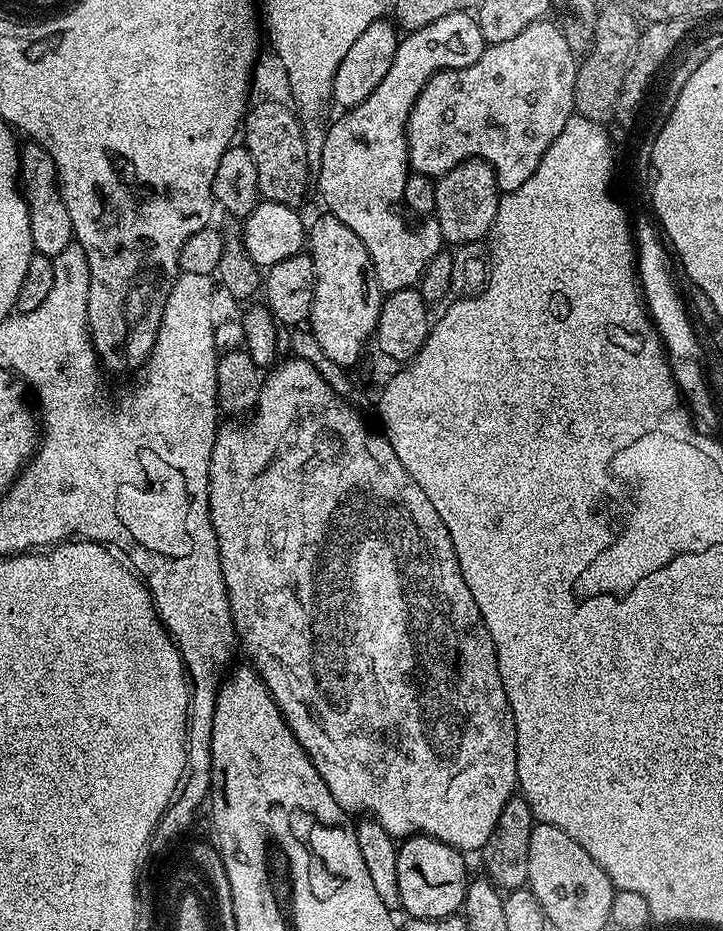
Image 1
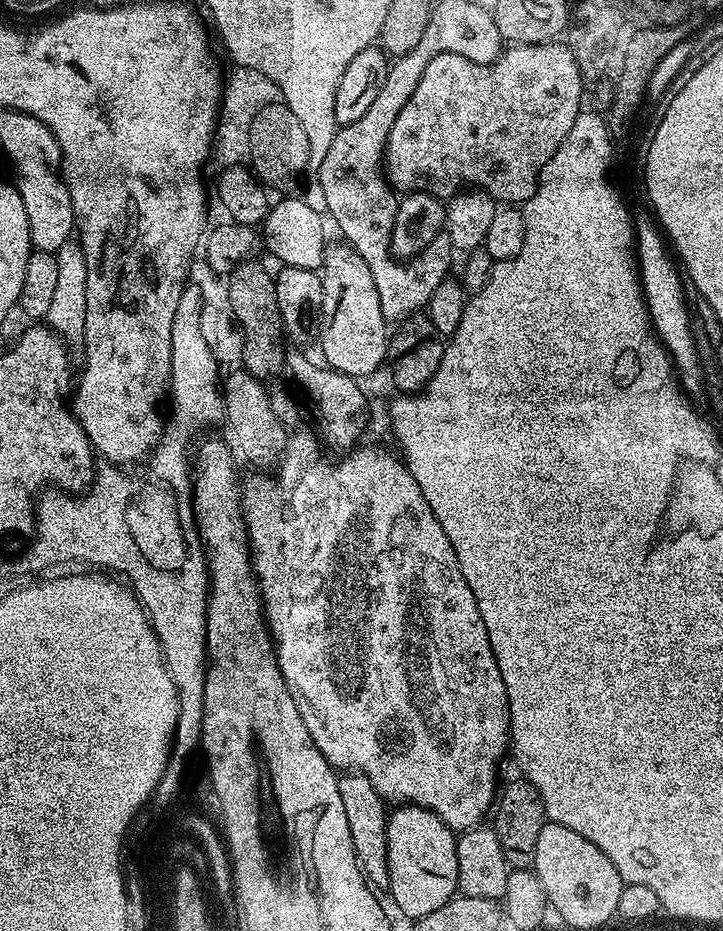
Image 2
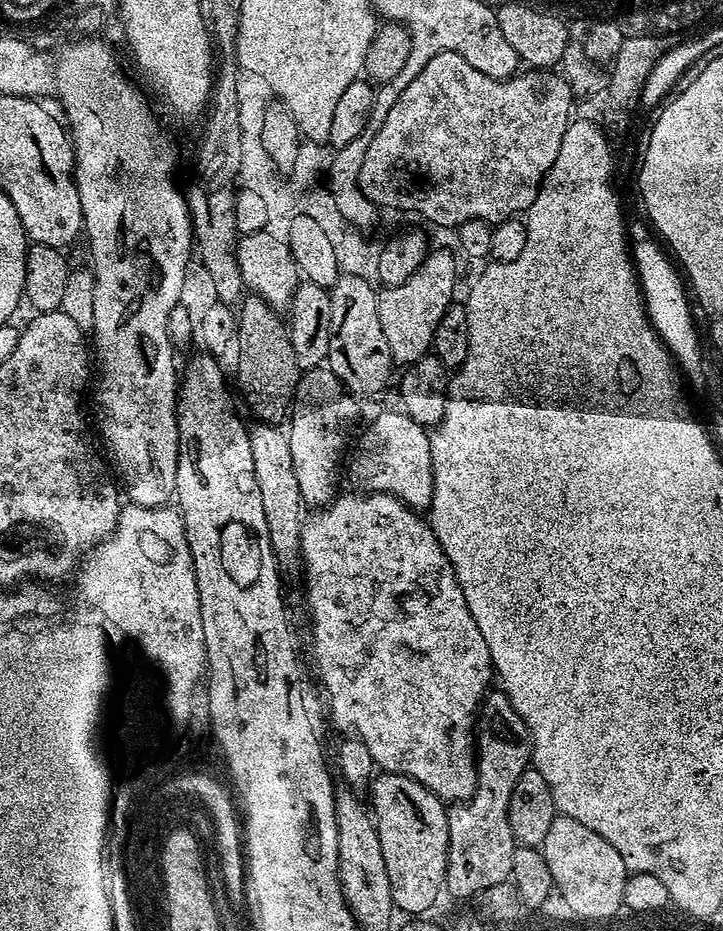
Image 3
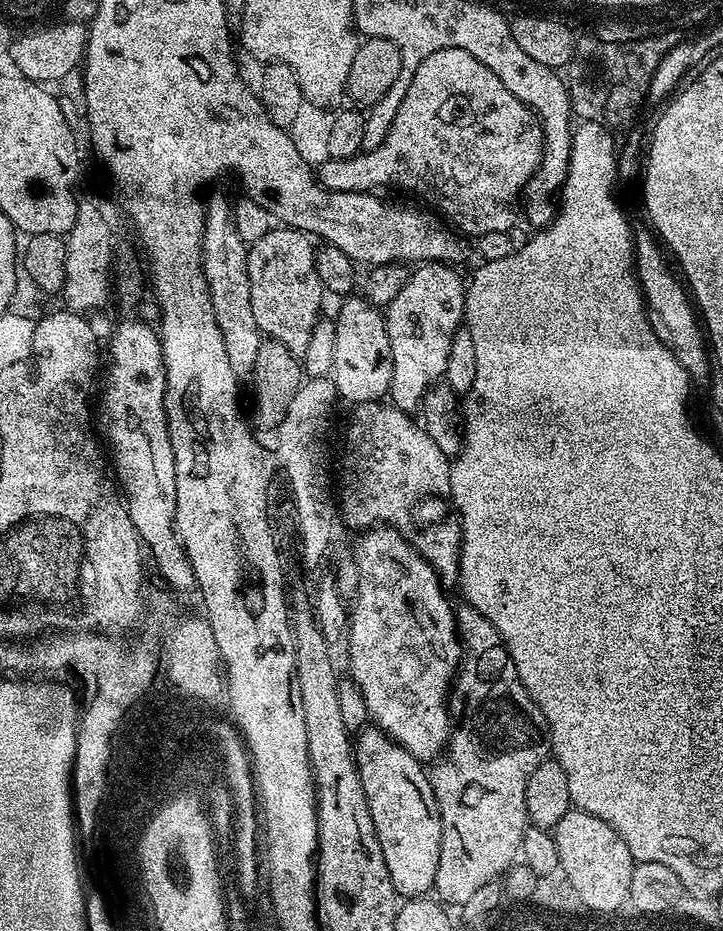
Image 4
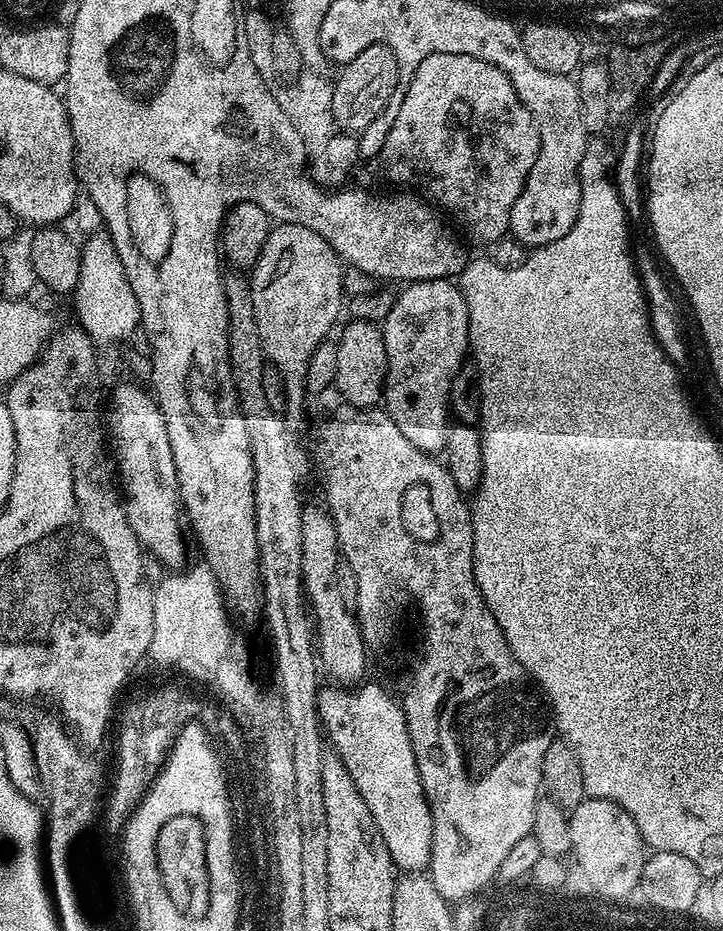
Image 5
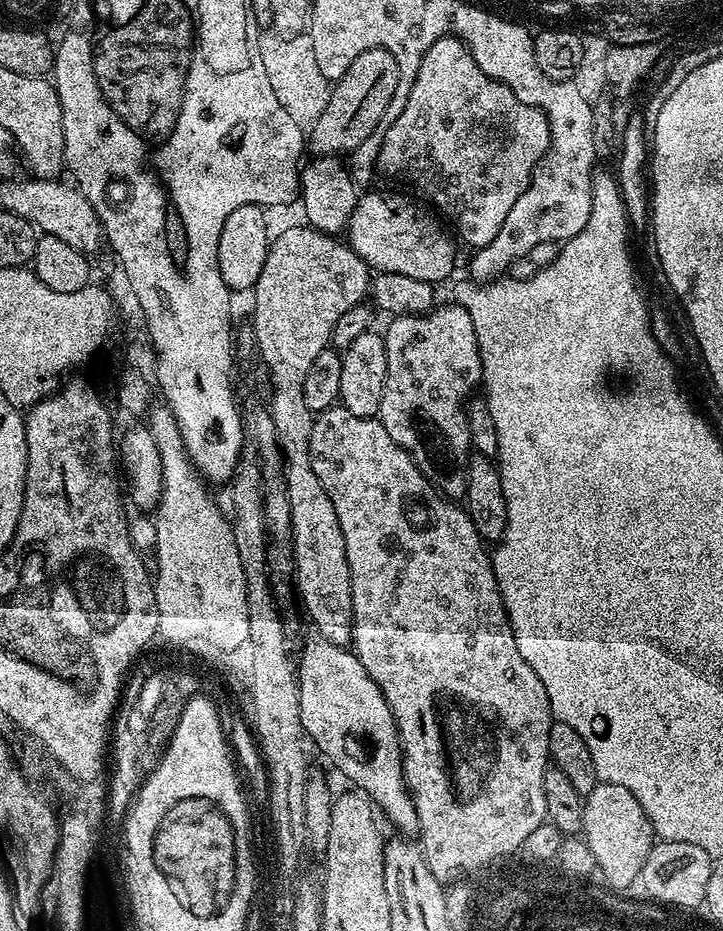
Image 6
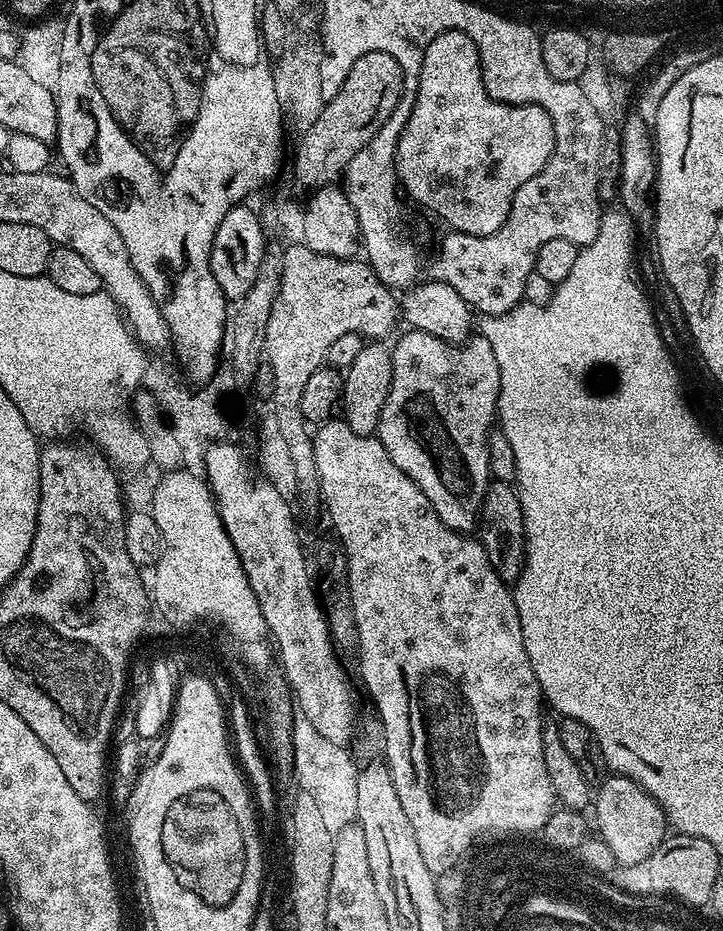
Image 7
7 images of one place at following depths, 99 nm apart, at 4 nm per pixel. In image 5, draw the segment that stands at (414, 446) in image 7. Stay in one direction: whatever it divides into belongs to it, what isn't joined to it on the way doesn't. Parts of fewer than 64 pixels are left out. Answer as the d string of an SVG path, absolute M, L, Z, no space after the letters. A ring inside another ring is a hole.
M417 280L409 283L398 292L390 314L382 322L386 358L390 371L384 376L382 408L388 413L394 426L402 430L402 438L414 442L418 450L429 454L443 453L448 425L450 423L450 405L448 395L450 386L458 370L469 359L468 311L466 298L460 292L459 283L447 280Z

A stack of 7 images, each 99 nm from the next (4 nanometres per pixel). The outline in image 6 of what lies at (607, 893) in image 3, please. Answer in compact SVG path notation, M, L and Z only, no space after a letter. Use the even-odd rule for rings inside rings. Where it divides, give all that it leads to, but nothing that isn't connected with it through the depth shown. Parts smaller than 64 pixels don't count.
M597 782L588 796L588 819L584 821L584 827L588 830L586 842L592 852L596 852L599 864L604 864L606 879L619 884L639 878L636 868L642 868L642 862L646 862L654 843L654 833L646 810L642 810L638 798L634 798L626 786Z

